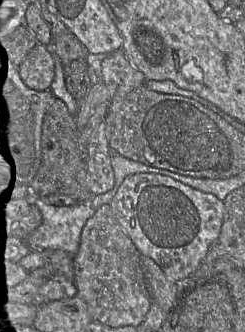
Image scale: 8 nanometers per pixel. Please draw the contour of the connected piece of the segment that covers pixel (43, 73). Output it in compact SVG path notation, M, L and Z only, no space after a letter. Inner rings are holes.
M36 44L29 52L26 63L18 68L23 81L37 91L51 90L55 62L46 46Z

